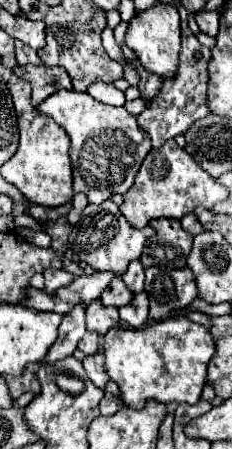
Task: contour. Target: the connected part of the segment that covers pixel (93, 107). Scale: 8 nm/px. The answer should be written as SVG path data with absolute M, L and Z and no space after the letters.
M62 89L38 105L40 113L50 115L72 139L70 159L74 175L74 193L86 193L88 201L100 205L114 193L126 193L152 149L150 137L138 127L138 121L124 107L98 103L88 93Z

